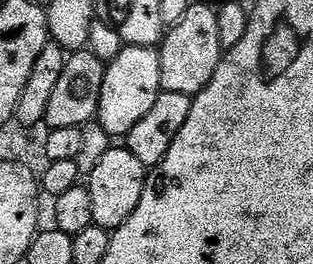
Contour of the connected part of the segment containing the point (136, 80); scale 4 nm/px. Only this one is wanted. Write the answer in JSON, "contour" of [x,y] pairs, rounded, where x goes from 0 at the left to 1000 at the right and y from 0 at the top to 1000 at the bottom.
{"contour":[[[399,178],[332,265],[326,375],[307,424],[316,473],[355,527],[406,523],[415,496],[450,462],[479,405],[511,371],[511,208],[498,186]]]}

